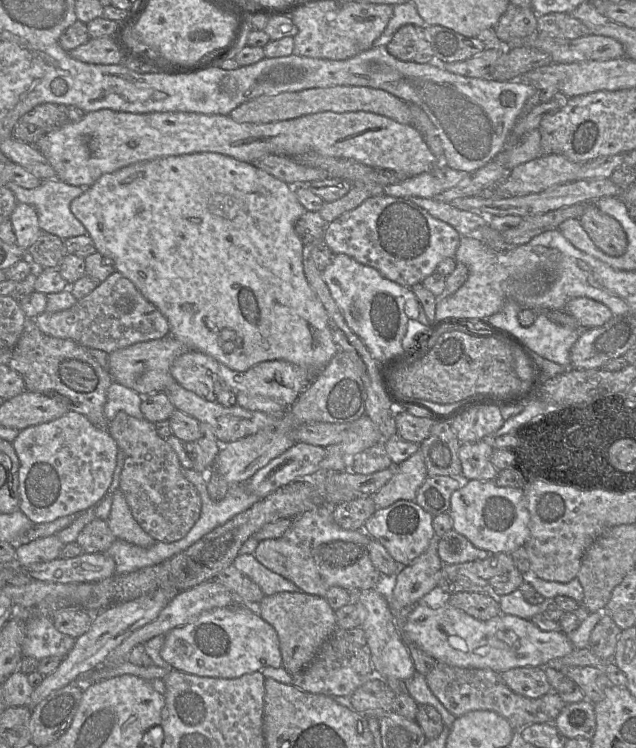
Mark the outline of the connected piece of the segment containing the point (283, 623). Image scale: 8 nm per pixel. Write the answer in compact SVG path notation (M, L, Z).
M302 591L281 592L264 596L259 605L254 607L259 615L277 632L282 667L292 676L312 662L321 646L337 629L335 611L326 599Z

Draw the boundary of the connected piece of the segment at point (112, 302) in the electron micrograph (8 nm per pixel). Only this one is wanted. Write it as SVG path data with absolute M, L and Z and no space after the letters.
M117 270L91 293L77 300L71 308L58 312L45 311L34 322L49 336L69 339L88 349L102 350L107 354L135 343L170 335L170 324L165 315Z

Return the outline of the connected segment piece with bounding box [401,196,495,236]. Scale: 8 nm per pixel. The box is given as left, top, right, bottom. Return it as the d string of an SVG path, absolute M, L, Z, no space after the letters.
M415 196L401 197L401 198L405 198L415 203L419 207L425 209L434 218L451 225L461 236L468 236L469 234L475 232L477 229L484 227L485 225L488 225L489 219L495 216L490 214L475 214L472 212L463 211L456 207L453 207L449 203L440 202L433 198L421 198Z

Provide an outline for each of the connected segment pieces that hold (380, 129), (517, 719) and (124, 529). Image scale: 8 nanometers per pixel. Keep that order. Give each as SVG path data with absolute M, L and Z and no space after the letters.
M100 109L87 112L79 122L69 122L48 133L35 146L47 158L58 180L81 187L90 187L102 175L142 161L199 152L220 153L252 163L266 154L295 157L314 151L322 155L356 160L370 167L390 169L409 177L428 172L437 166L436 157L415 126L401 124L391 118L365 111L344 113L328 111L290 120L255 124L238 123L229 115L207 115L196 112L130 113Z
M437 662L425 679L432 693L454 716L475 710L493 711L504 717L517 732L532 724L554 722L567 705L553 691L537 699L520 696L509 689L500 673L491 669L463 668Z
M119 489L113 493L111 510L106 522L117 540L140 547L149 547L155 542L136 522Z

